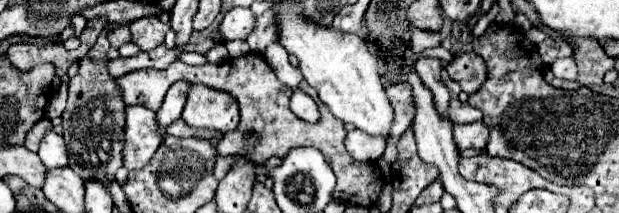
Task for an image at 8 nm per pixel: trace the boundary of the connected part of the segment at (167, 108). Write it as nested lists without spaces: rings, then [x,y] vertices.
[[[176,82],[176,84],[168,90],[168,94],[166,94],[166,98],[164,98],[164,104],[162,104],[162,108],[158,110],[158,116],[156,116],[162,132],[164,132],[164,128],[166,128],[168,124],[172,124],[174,120],[180,118],[182,108],[184,108],[184,102],[186,102],[186,98],[188,98],[190,86],[192,86],[190,82]]]

